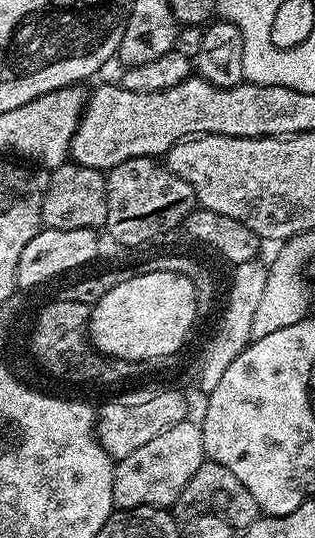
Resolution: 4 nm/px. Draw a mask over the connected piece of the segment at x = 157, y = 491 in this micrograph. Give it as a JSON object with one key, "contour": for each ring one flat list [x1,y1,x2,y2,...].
{"contour":[[186,420,166,428,156,439,142,444,142,448,119,459,112,472,112,505,116,510,133,510,139,506,168,508,186,488,190,476,206,461,202,432,195,421]]}

